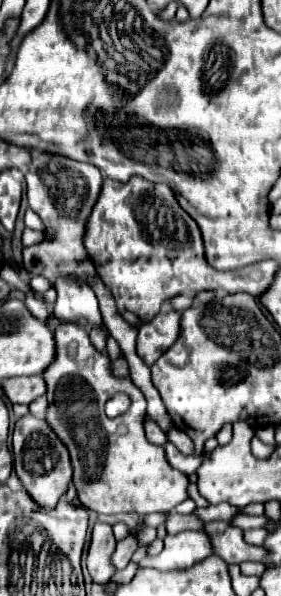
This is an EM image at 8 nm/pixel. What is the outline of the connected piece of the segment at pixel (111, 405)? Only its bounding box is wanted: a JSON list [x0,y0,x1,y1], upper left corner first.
[105,393,130,418]

